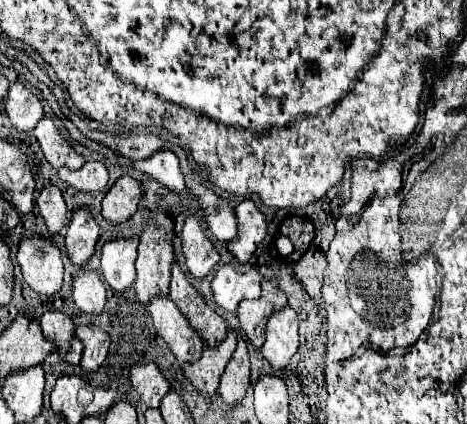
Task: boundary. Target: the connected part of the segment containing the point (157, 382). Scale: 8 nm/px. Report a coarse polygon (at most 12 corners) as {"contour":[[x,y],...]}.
{"contour":[[151,361],[129,373],[135,393],[147,407],[159,407],[171,389]]}

